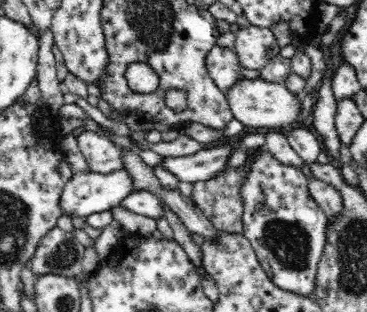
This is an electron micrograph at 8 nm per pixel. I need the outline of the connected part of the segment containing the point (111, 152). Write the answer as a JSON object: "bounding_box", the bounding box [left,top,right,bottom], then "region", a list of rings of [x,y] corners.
{"bounding_box":[76,130,124,174],"region":[[[86,130],[76,137],[89,171],[105,174],[124,166],[121,148],[108,137]]]}

